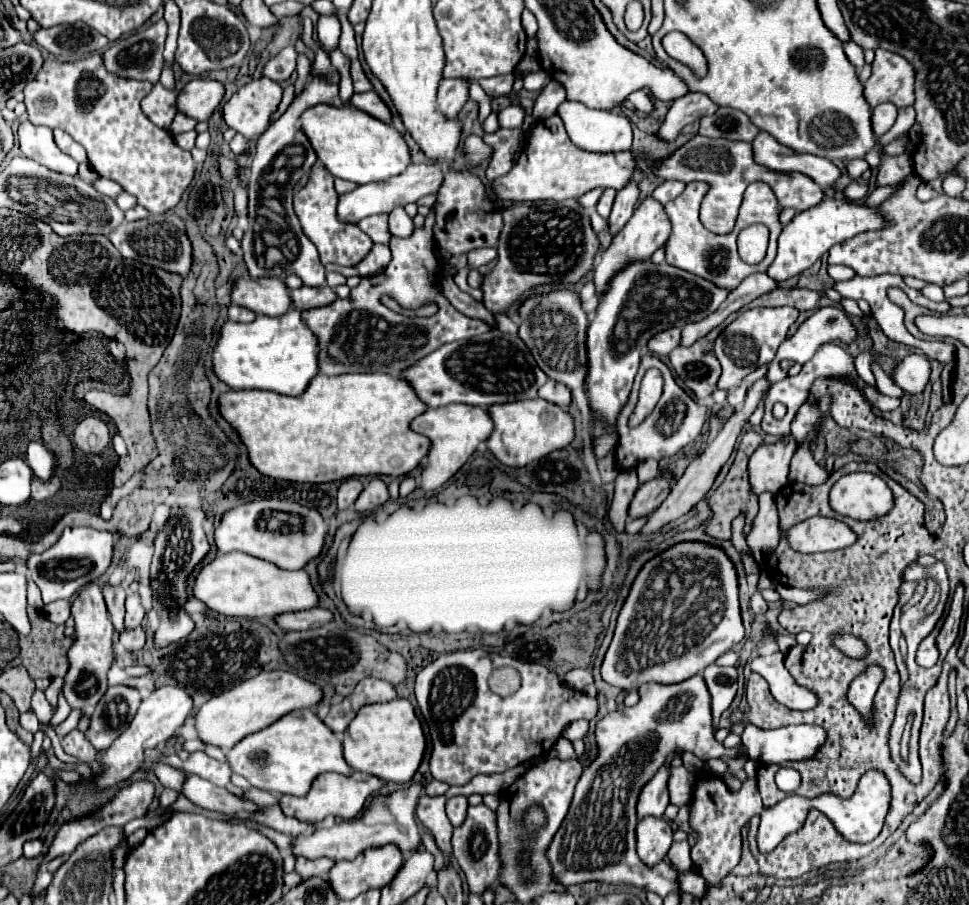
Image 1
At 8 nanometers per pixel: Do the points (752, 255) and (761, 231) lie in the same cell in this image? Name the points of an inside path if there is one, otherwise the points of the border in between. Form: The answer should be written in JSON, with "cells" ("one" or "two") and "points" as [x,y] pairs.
{"cells":"one","points":[[758,243]]}

